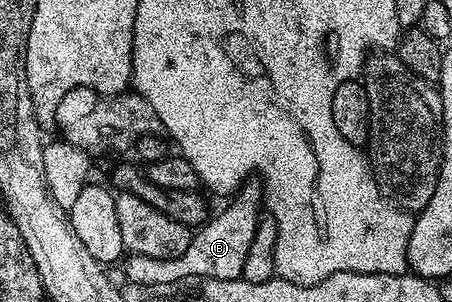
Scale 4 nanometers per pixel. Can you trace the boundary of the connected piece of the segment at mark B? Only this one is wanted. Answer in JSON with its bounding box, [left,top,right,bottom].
[123,182,263,284]

